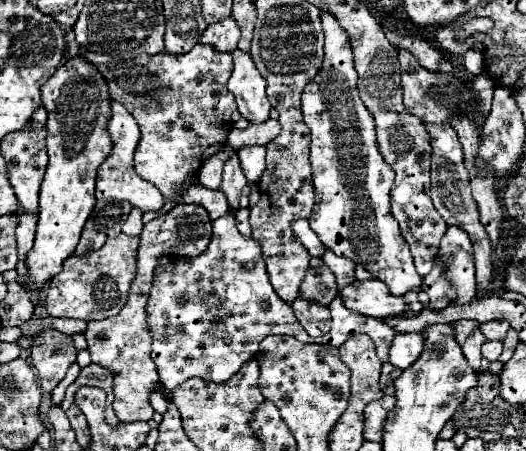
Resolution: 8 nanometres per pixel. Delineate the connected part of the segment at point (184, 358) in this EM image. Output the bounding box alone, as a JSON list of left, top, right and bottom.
[148,213,396,391]

